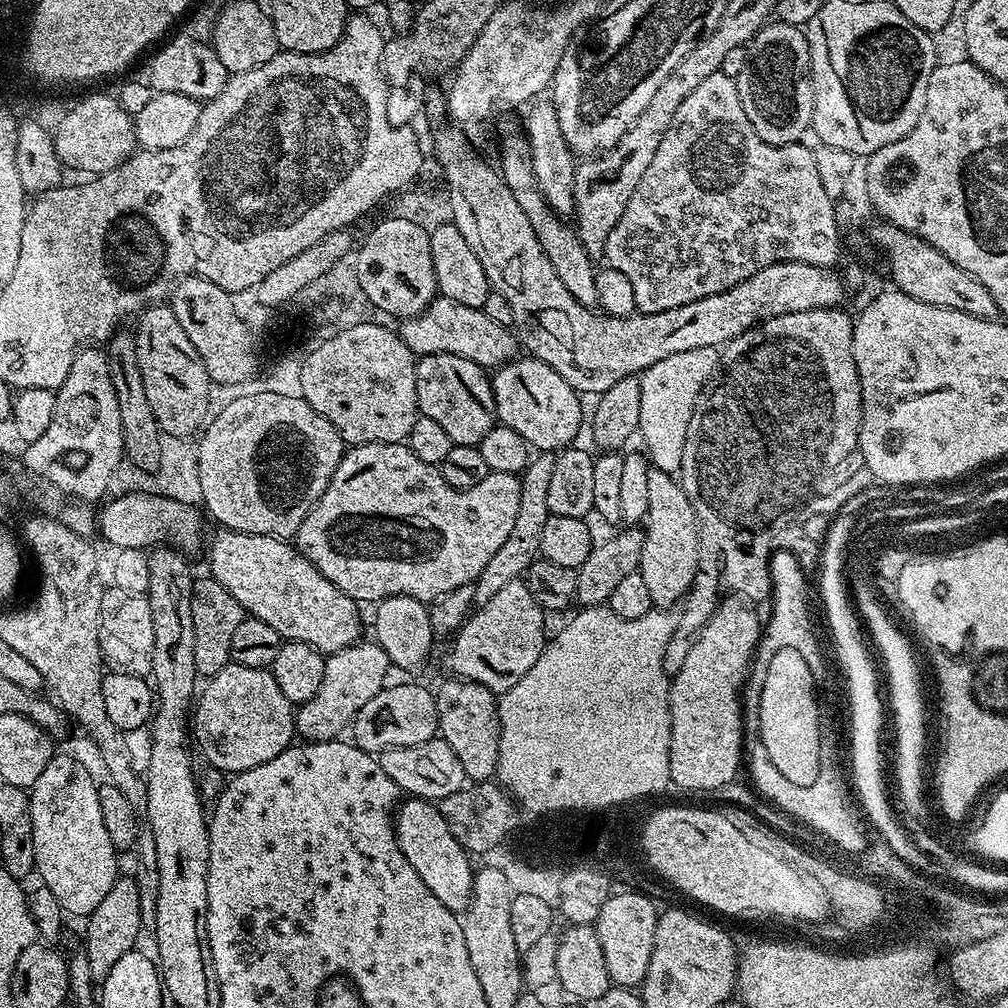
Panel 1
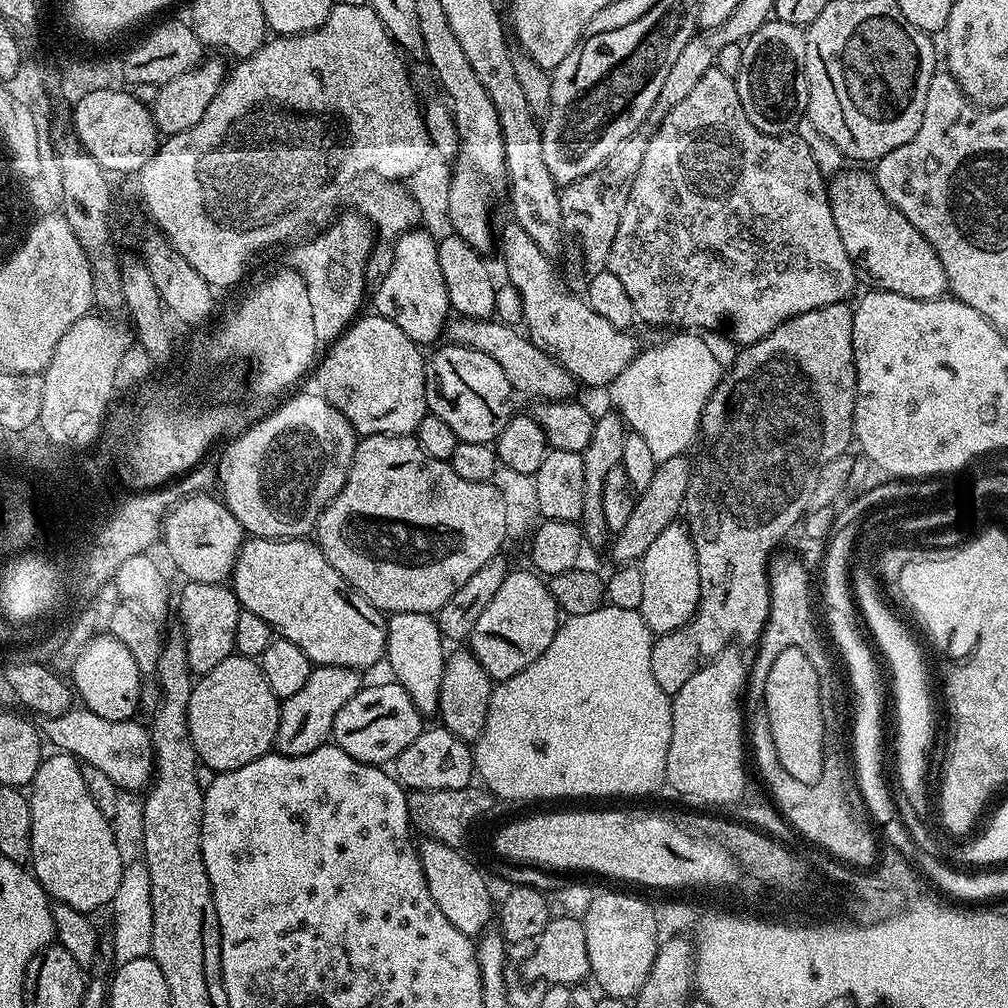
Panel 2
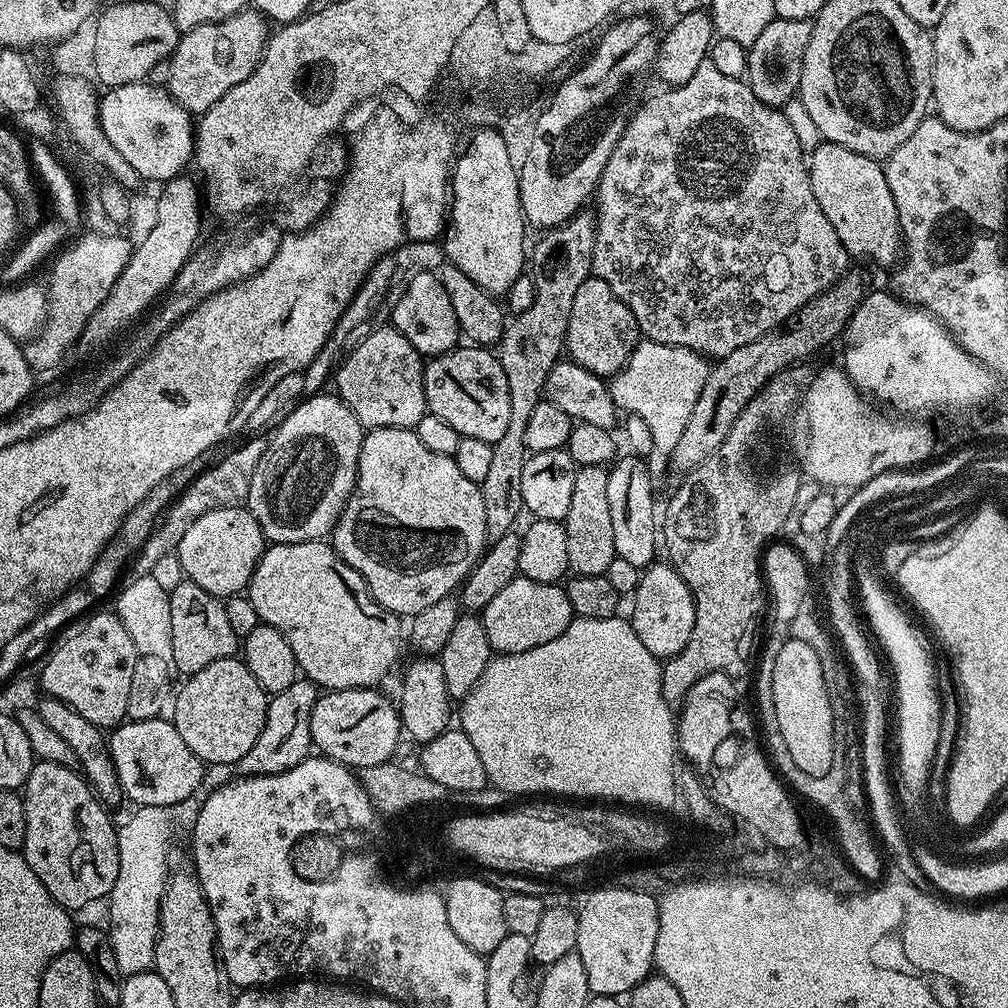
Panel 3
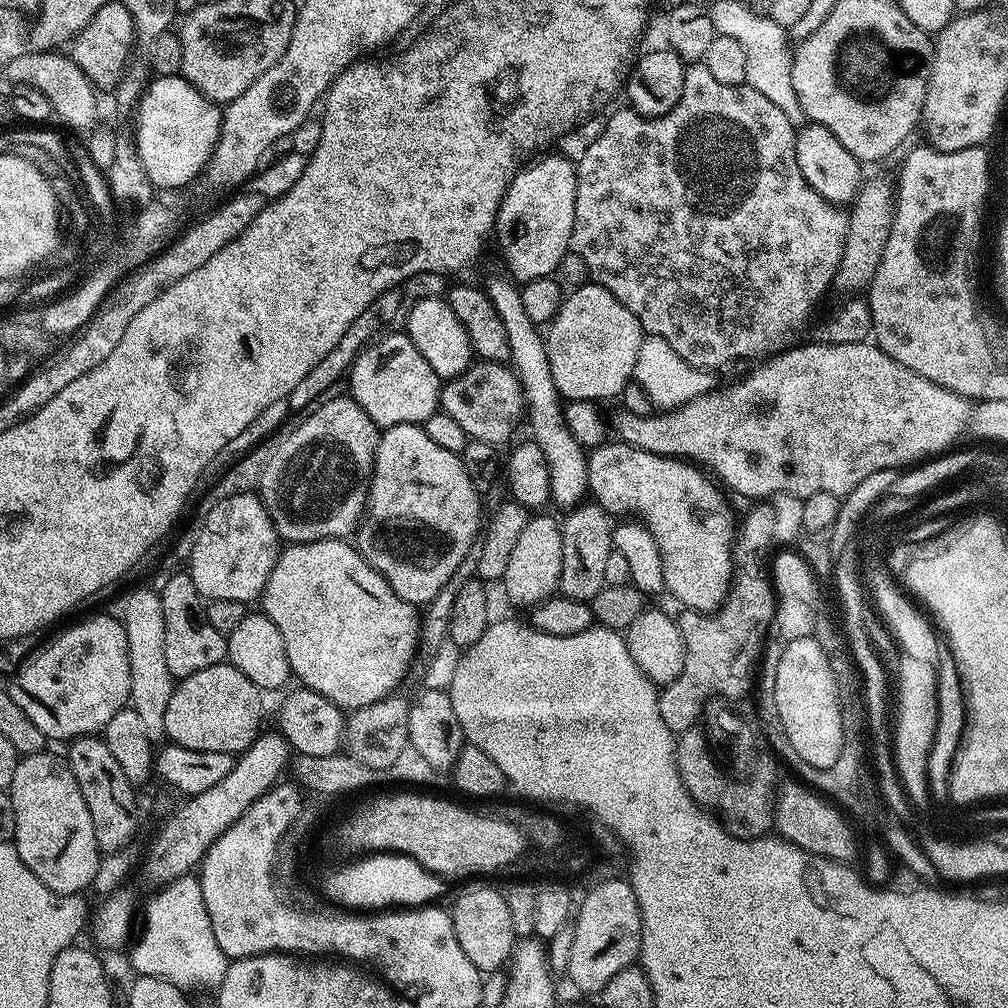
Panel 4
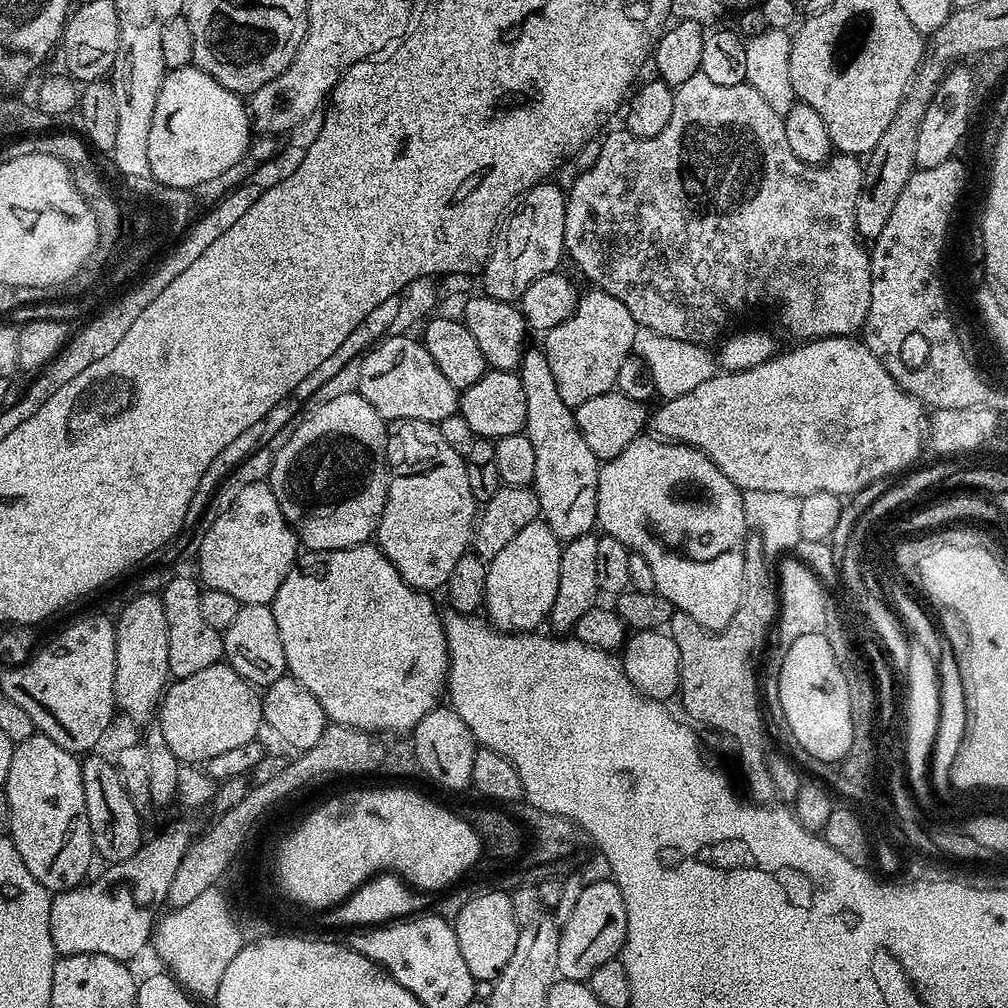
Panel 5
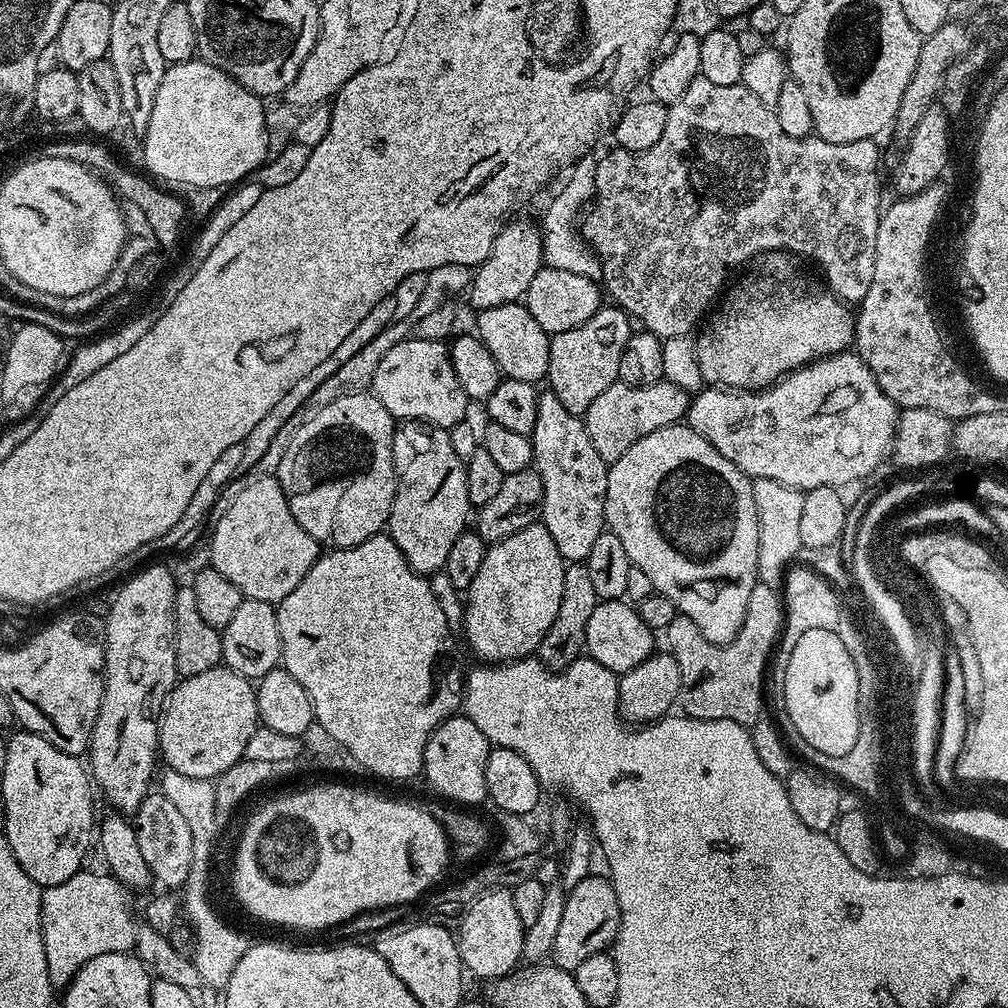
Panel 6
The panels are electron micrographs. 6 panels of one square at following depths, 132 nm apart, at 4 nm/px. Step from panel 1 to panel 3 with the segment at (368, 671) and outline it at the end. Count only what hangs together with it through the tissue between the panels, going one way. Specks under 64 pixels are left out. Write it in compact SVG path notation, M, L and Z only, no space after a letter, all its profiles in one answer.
M298 678L286 690L275 693L268 701L266 722L258 742L250 746L249 752L241 758L238 765L240 776L265 776L278 774L298 766L313 751L314 745L310 734L310 718L316 705L317 685L307 678Z

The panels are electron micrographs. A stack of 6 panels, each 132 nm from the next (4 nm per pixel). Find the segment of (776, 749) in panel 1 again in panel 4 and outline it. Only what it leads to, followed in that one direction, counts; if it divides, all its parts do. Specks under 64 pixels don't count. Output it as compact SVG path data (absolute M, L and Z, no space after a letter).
M803 636L794 642L790 642L782 650L782 654L778 658L778 678L774 682L774 702L778 702L778 718L782 722L782 730L790 742L790 746L794 746L794 754L798 758L802 758L802 762L806 762L810 766L818 766L819 768L834 766L834 762L838 761L839 752L842 750L843 746L843 728L842 723L840 723L840 716L836 716L836 696L832 692L832 676L828 676L829 664L828 656L823 652L823 648L818 643L815 636Z

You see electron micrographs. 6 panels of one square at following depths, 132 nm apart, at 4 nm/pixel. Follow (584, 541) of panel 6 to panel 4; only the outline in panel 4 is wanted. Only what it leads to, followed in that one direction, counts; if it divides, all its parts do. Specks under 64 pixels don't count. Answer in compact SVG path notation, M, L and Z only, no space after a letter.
M511 279L492 280L486 284L490 302L502 318L502 327L506 330L506 339L510 341L510 367L520 382L526 403L526 424L532 427L531 439L546 454L546 466L550 470L551 503L561 504L564 510L571 510L589 495L588 458L584 445L570 434L563 416L562 397L554 386L554 374L550 374L548 345L541 329L530 322L526 310L522 307L520 288L514 286Z

